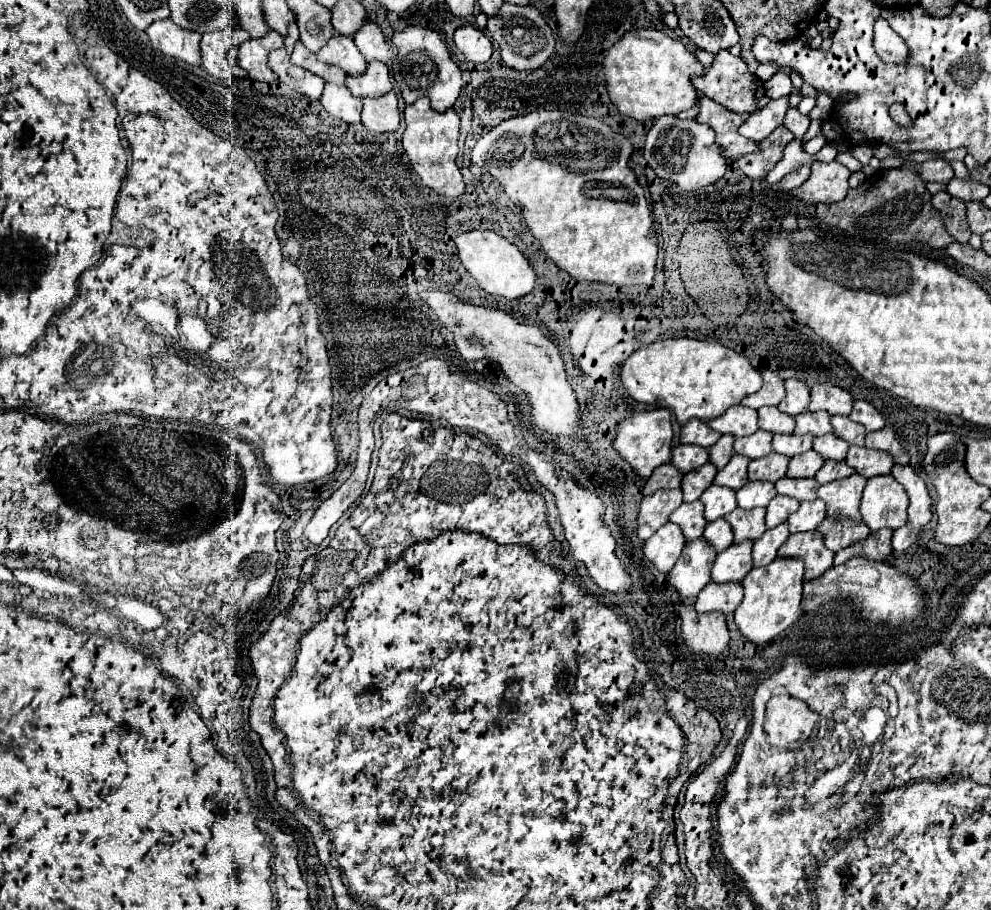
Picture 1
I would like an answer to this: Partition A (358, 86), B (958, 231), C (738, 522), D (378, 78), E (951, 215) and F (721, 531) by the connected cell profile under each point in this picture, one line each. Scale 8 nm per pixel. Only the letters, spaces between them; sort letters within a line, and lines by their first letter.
A D
B E
C
F

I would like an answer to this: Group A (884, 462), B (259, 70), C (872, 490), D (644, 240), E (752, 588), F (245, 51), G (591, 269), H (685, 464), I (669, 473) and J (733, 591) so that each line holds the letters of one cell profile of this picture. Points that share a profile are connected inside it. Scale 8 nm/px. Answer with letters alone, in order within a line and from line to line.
A
B F
C
D G
E
H
I
J

